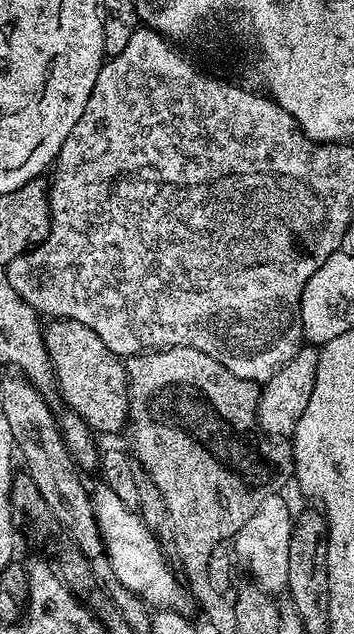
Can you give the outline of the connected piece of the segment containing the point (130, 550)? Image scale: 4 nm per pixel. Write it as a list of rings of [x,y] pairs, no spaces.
[[[120,504],[111,506],[107,514],[111,514],[111,534],[102,534],[102,538],[115,578],[150,607],[186,611],[187,602],[189,604],[188,591],[175,579],[175,574],[161,548],[160,539],[144,524],[138,511]]]

